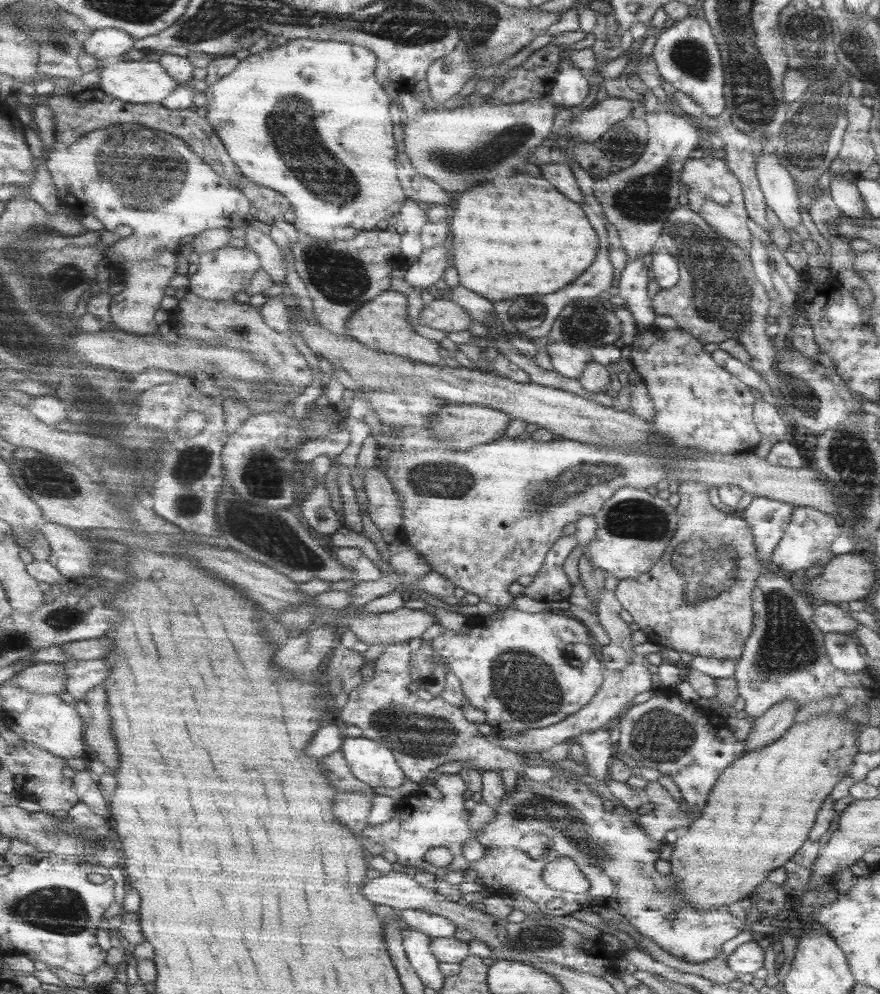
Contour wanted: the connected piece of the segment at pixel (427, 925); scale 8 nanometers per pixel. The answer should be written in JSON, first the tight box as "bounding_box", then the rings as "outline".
{"bounding_box":[401,910,459,940],"outline":[[[405,910],[405,912],[401,912],[401,916],[411,930],[425,932],[427,936],[433,936],[433,940],[455,938],[457,930],[459,930],[453,920],[431,914],[431,912],[423,912],[423,910]]]}

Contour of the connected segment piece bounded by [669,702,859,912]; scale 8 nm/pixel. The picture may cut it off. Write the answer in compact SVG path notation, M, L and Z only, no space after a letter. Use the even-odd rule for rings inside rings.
M781 702L751 724L745 738L747 752L723 772L713 788L713 796L709 796L707 808L695 814L689 832L673 844L669 862L673 864L671 878L675 878L675 898L689 902L699 912L711 912L713 908L723 908L747 898L747 894L753 894L755 888L765 882L771 870L785 866L809 838L823 800L859 754L855 724L845 722L843 716L815 716L805 724L793 726L795 714L795 704Z

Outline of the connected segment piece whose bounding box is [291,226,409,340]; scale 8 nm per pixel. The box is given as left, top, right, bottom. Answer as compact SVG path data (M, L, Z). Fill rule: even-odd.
M379 228L375 232L363 232L347 242L323 244L313 236L301 234L297 244L293 244L295 254L295 270L307 282L311 300L315 304L317 322L335 336L343 340L351 340L349 322L357 316L357 310L377 300L391 288L391 272L395 268L409 266L407 256L401 250L403 236L395 232L395 228Z

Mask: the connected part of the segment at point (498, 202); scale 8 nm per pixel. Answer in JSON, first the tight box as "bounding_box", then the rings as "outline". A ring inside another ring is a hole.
{"bounding_box":[449,174,601,302],"outline":[[[517,174],[509,180],[493,180],[481,184],[481,188],[471,188],[457,200],[457,210],[451,220],[449,246],[455,256],[455,268],[459,270],[461,284],[477,294],[501,302],[513,296],[533,296],[533,294],[553,294],[573,280],[577,280],[595,260],[601,248],[601,238],[593,224],[587,220],[585,208],[557,192],[553,184],[545,178],[535,178],[527,174]]]}

